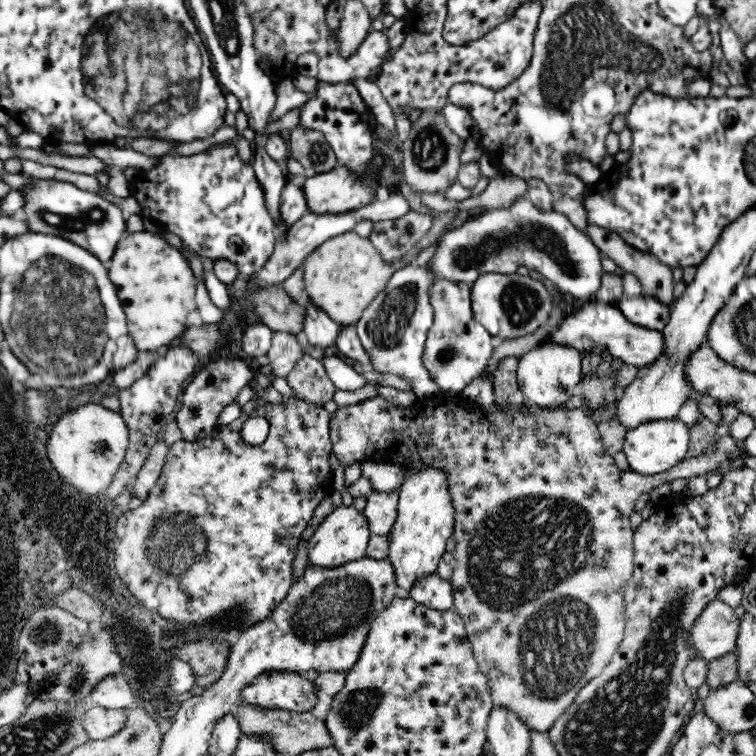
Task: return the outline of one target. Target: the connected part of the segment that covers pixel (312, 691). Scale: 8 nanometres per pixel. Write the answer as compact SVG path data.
M270 671L257 676L242 689L240 701L264 709L292 713L311 711L318 704L316 683L297 672Z

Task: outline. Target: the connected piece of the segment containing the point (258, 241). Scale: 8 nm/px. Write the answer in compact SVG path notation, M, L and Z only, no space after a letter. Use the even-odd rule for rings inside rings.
M233 143L231 146L209 148L190 156L175 156L169 153L154 157L154 167L148 171L140 171L130 182L129 194L136 198L143 208L140 215L142 221L150 220L159 228L174 232L185 244L201 257L213 260L230 261L242 276L250 276L258 272L274 252L276 240L275 222L265 207L265 196L260 182L256 179L254 168L246 164L240 157Z

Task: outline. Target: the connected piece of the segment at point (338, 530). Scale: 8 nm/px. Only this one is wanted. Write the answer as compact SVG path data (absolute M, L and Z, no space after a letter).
M354 506L336 507L332 514L324 518L324 521L307 542L308 561L313 567L332 568L347 564L352 560L365 558L371 534L369 522L362 511Z

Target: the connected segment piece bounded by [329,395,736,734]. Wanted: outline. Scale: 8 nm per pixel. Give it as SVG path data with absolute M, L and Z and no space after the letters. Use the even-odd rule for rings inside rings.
M380 395L351 404L338 407L330 418L330 438L333 453L338 462L347 467L360 460L374 463L388 462L401 465L408 462L422 462L423 468L443 468L447 476L449 493L453 507L456 510L454 520L454 540L456 541L455 557L456 567L453 568L449 582L453 587L453 609L464 619L467 637L472 643L474 657L478 662L480 672L487 676L490 696L494 706L509 708L519 719L524 721L531 732L544 732L548 734L550 727L564 714L564 711L574 702L578 691L596 678L603 668L610 663L612 656L617 653L620 642L625 635L626 620L624 606L624 592L628 580L632 578L634 538L630 527L630 514L634 512L634 504L642 493L648 494L652 489L671 483L676 478L691 478L696 475L705 476L708 471L716 469L727 458L727 454L736 450L735 442L730 434L722 436L715 452L684 459L666 472L652 476L644 476L632 470L620 471L614 463L614 457L605 450L597 424L588 416L586 410L581 408L539 407L524 400L522 405L507 405L507 409L495 408L487 411L484 407L476 407L470 411L468 406L459 404L457 399L447 400L443 396L432 396L416 400L410 406L394 405Z

